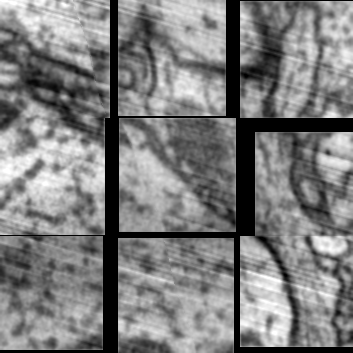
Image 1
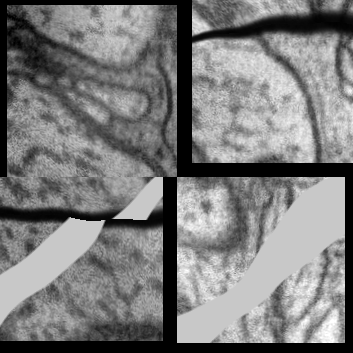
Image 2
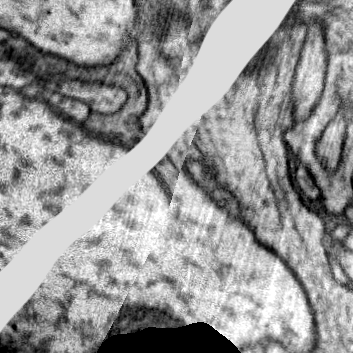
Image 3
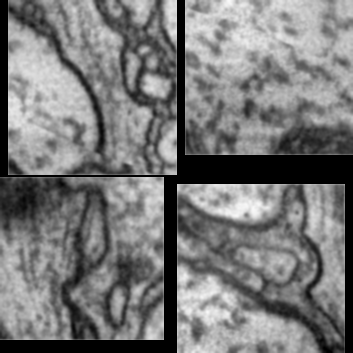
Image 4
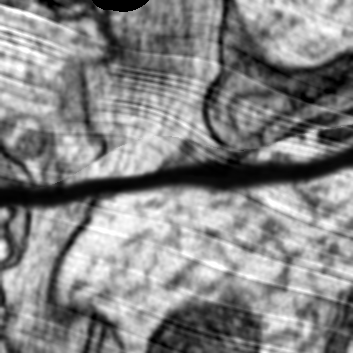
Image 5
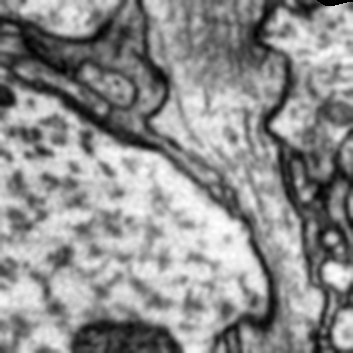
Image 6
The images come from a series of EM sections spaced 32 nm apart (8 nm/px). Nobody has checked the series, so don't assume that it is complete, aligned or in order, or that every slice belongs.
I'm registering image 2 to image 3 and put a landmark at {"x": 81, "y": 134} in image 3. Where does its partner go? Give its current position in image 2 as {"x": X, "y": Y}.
{"x": 102, "y": 140}

